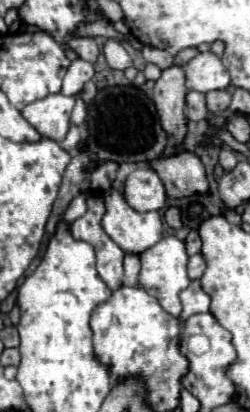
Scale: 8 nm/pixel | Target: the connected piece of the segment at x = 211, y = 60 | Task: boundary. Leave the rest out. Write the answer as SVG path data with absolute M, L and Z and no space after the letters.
M200 52L190 62L184 64L186 72L186 88L196 92L212 92L224 90L230 84L228 70L222 60L212 52Z

